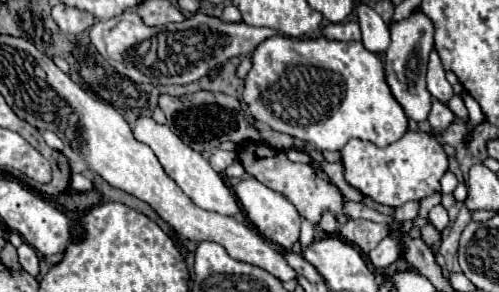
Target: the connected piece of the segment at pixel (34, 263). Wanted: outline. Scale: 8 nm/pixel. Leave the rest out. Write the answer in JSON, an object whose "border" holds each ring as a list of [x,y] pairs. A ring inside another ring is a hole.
{"border":[[[21,244],[19,246],[19,264],[25,272],[29,272],[31,276],[37,276],[39,272],[39,258],[37,258],[37,252],[29,246],[29,244]]]}

